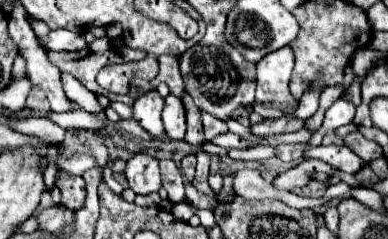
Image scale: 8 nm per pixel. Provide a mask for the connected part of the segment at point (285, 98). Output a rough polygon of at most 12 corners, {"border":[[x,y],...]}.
{"border":[[289,46],[257,64],[257,102],[297,106]]}

